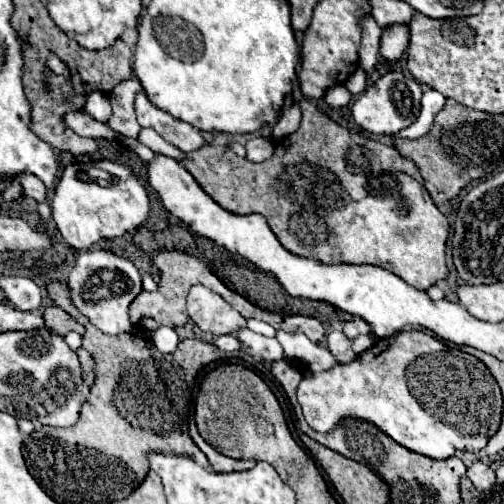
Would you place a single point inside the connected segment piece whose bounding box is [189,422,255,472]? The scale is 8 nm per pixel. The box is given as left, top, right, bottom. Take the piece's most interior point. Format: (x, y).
(220, 463)

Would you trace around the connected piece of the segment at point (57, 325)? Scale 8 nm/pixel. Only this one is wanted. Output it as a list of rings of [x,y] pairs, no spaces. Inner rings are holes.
[[[57,304],[47,306],[43,318],[45,318],[45,324],[47,324],[51,330],[59,332],[61,336],[65,336],[69,330],[75,330],[75,332],[79,332],[79,334],[85,332],[85,328],[83,328],[73,316],[69,316],[65,310],[61,310]]]

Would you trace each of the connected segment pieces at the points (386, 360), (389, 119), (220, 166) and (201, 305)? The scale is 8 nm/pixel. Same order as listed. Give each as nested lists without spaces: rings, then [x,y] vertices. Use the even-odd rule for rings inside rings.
[[[405,330],[377,340],[373,348],[359,354],[353,362],[337,364],[327,372],[305,372],[297,388],[297,400],[303,408],[307,424],[317,432],[331,432],[341,420],[359,418],[375,424],[407,450],[437,460],[453,456],[457,450],[477,452],[485,448],[487,440],[499,428],[503,410],[499,386],[485,364],[459,348],[445,346],[441,340],[425,334],[423,330]]]
[[[387,72],[373,86],[369,86],[353,104],[351,112],[355,122],[373,134],[397,134],[415,122],[421,102],[421,84],[415,78],[407,78],[401,72]]]
[[[301,100],[297,104],[303,112],[301,126],[297,132],[277,142],[273,158],[253,164],[225,146],[205,146],[189,154],[189,160],[183,162],[185,168],[197,176],[197,184],[201,184],[203,192],[209,192],[209,196],[213,196],[213,200],[227,212],[237,212],[239,216],[265,216],[277,240],[281,240],[283,248],[289,248],[295,256],[321,260],[321,264],[377,264],[389,268],[389,272],[401,276],[401,280],[413,284],[417,290],[427,290],[437,280],[447,278],[445,244],[449,236],[449,220],[437,210],[423,182],[409,172],[401,172],[417,168],[401,158],[393,146],[385,146],[341,128],[337,122],[323,116],[311,102]],[[289,198],[305,198],[305,206],[291,202]]]
[[[197,284],[189,290],[187,310],[191,320],[207,334],[223,336],[245,328],[245,318],[233,310],[219,294]]]

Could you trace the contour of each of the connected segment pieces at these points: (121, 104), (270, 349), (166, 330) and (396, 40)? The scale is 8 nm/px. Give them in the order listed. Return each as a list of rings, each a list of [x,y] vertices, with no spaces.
[[[129,78],[119,82],[113,88],[111,96],[111,106],[113,106],[113,116],[109,118],[109,126],[117,132],[123,132],[127,138],[137,138],[141,132],[141,126],[137,124],[135,110],[133,110],[133,98],[137,92],[141,92],[141,82],[137,78]]]
[[[239,330],[237,338],[243,342],[249,354],[261,356],[261,358],[271,358],[271,360],[281,360],[283,358],[283,348],[275,338],[267,338],[261,334],[255,334],[251,330]]]
[[[161,326],[159,330],[155,330],[151,340],[153,340],[153,344],[157,346],[159,352],[175,352],[177,346],[179,346],[179,336],[169,326]]]
[[[391,24],[381,34],[381,56],[395,62],[403,56],[409,46],[409,26],[407,24]]]

